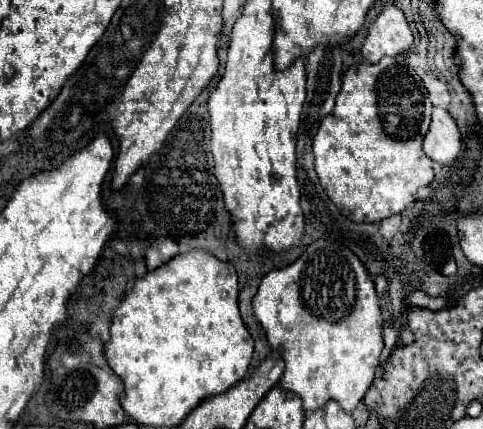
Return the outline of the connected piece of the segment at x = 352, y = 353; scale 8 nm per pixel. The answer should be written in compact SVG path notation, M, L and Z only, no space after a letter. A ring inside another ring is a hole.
M330 239L314 241L292 265L280 271L270 271L260 281L252 307L266 331L270 349L282 349L286 367L278 385L284 391L294 391L302 399L304 413L316 411L328 401L336 401L346 413L354 411L374 381L380 353L384 349L380 303L374 283L358 257L354 257L342 243Z

